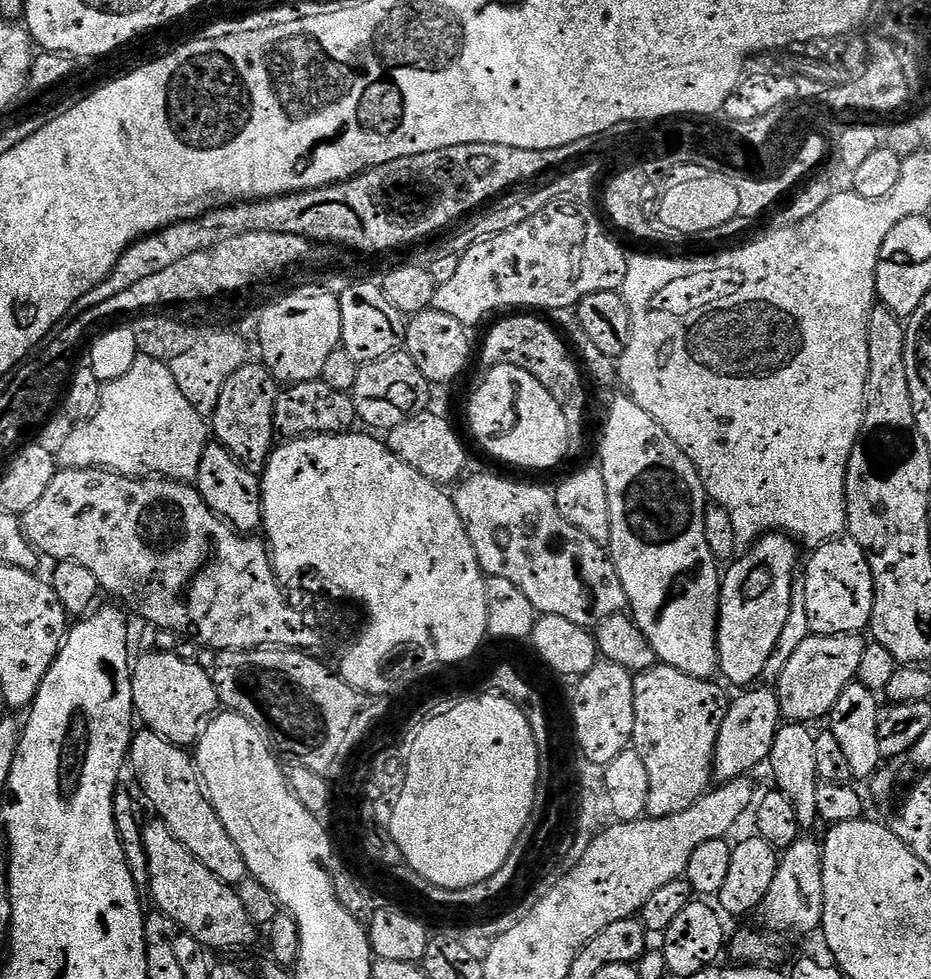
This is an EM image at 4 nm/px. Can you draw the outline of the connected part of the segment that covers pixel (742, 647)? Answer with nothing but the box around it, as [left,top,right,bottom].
[716,534,796,685]

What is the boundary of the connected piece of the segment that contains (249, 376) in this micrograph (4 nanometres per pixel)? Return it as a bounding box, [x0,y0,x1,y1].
[210,362,278,466]

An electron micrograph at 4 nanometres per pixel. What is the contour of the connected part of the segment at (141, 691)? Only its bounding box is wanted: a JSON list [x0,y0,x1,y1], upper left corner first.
[132,650,218,746]

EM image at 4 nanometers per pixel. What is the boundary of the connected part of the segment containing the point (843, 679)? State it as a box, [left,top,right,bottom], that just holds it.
[778,632,866,722]

